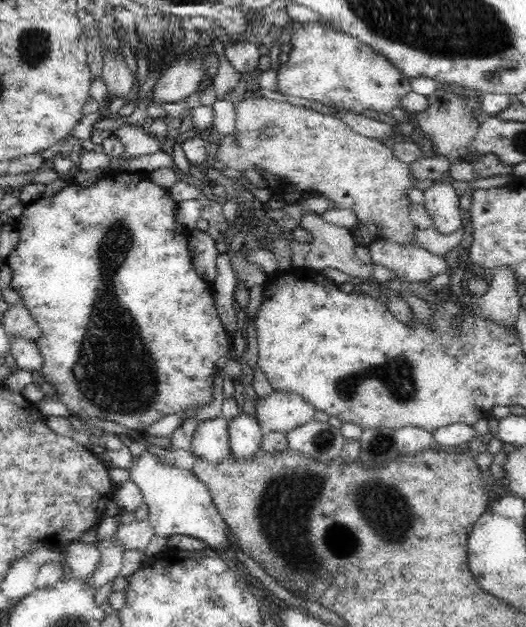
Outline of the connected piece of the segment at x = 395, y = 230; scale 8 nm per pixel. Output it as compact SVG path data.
M256 97L256 98L248 98L238 100L233 103L233 108L235 112L235 133L231 135L229 133L225 133L223 138L219 140L219 144L217 146L217 150L215 150L215 160L223 166L223 169L226 169L226 172L234 172L236 171L239 174L243 174L246 172L254 172L264 178L266 175L271 175L275 184L278 188L278 192L273 192L270 187L267 189L273 196L273 204L279 204L281 202L281 195L287 190L297 190L300 191L301 196L304 194L312 194L313 197L321 197L330 202L329 210L349 210L349 212L353 212L353 216L355 216L355 224L354 228L359 228L359 226L363 226L363 224L372 224L374 228L376 228L376 238L380 240L384 240L389 244L398 244L399 246L419 246L417 241L415 241L415 232L417 232L418 228L413 225L413 221L411 220L409 214L409 206L411 206L411 198L409 197L409 190L411 188L415 189L417 184L415 184L416 177L412 172L409 164L398 160L393 153L393 149L391 147L385 146L376 140L371 140L365 136L361 136L358 132L355 132L353 128L351 128L348 124L345 124L339 117L334 117L333 115L322 114L315 109L309 109L304 106L299 106L297 104L289 103L288 101L283 100L272 100L265 97Z

